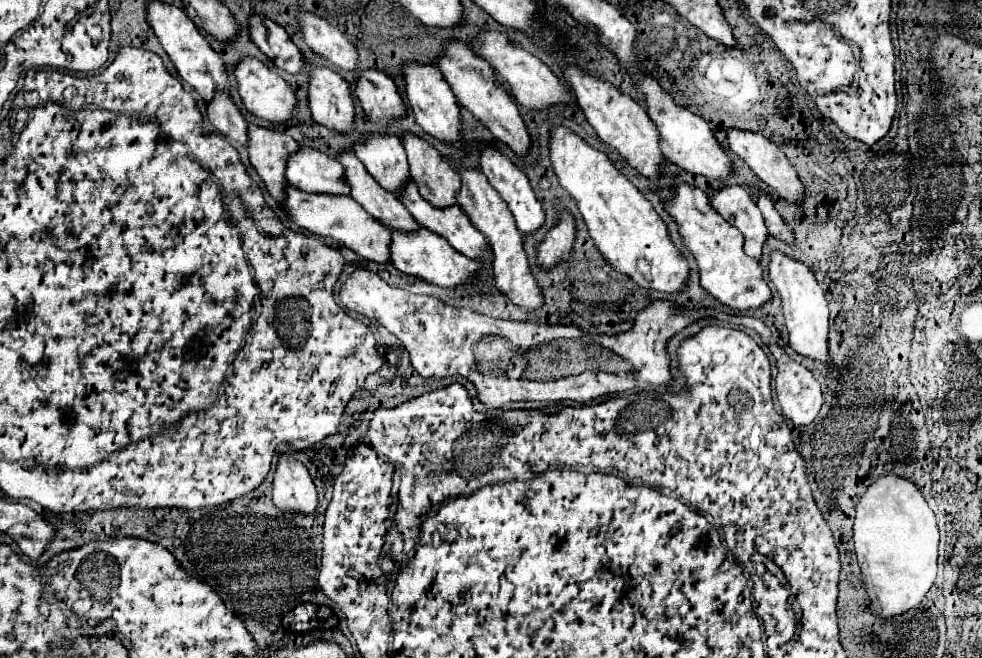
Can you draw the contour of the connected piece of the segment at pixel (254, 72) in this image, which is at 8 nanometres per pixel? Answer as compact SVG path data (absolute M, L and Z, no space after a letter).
M243 57L235 69L233 69L235 81L237 81L237 89L239 89L239 97L243 101L243 105L257 117L269 121L269 123L287 123L291 119L291 111L297 103L293 89L277 75L273 73L267 65L263 65L259 59L255 57Z

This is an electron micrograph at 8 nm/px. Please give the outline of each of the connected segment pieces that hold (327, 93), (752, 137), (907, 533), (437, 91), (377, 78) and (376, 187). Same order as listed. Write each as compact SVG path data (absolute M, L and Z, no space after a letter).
M305 61L305 71L309 75L307 101L313 119L329 129L347 131L355 115L349 83L337 71L311 61Z
M729 129L727 131L727 143L731 147L731 151L735 155L739 155L749 169L769 187L773 187L781 197L785 197L787 201L795 201L799 203L803 199L803 185L795 173L795 169L791 167L789 159L783 155L783 151L769 139L765 139L761 133L753 133L753 131L743 131L743 129Z
M885 475L871 483L855 505L855 553L873 613L895 617L919 605L937 577L939 529L919 487L905 475Z
M405 63L405 67L401 67L401 75L405 81L405 93L407 93L409 105L413 109L415 121L423 127L423 131L427 131L429 135L433 135L441 141L451 143L453 147L461 147L459 105L449 89L449 85L445 83L443 75L439 73L439 69L431 63L415 63L415 65Z
M363 71L355 85L355 97L371 121L387 123L391 117L401 117L405 105L391 77L383 71Z
M339 151L337 161L343 163L347 183L351 187L351 197L365 207L369 215L387 223L391 229L411 231L417 229L415 219L409 215L405 205L389 191L385 191L367 171L365 165L353 155L353 151Z

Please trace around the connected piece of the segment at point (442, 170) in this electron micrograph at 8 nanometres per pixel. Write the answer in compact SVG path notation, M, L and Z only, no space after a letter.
M409 131L403 133L403 147L409 159L409 173L419 193L435 207L455 205L455 193L459 189L459 175L443 161L439 151L423 137Z

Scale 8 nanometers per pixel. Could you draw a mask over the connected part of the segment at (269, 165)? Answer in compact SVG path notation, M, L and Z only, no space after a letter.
M253 123L247 127L249 161L257 175L263 179L263 183L267 185L269 195L277 201L283 199L283 187L287 183L285 161L289 153L297 149L299 143L279 129L261 127Z

